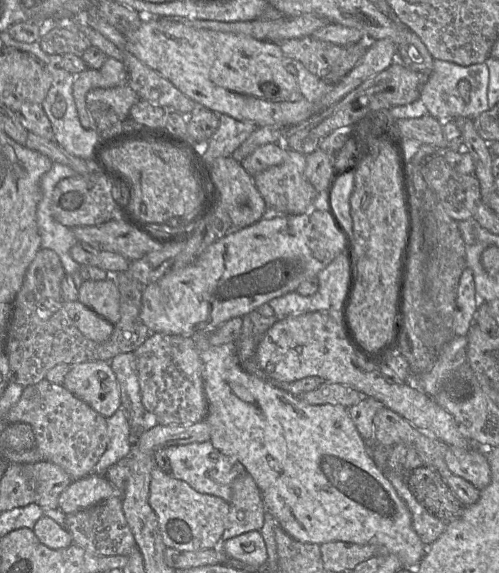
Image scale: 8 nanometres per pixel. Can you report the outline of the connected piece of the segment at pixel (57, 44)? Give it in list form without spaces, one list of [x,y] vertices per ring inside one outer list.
[[[55,27],[39,40],[42,50],[48,55],[74,54],[82,56],[91,45],[81,31],[72,31],[64,27]]]

